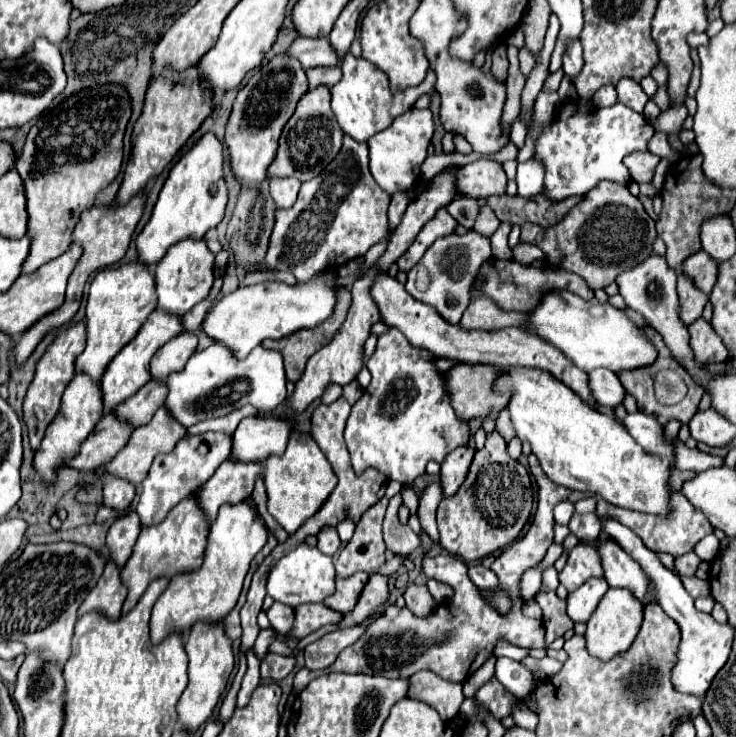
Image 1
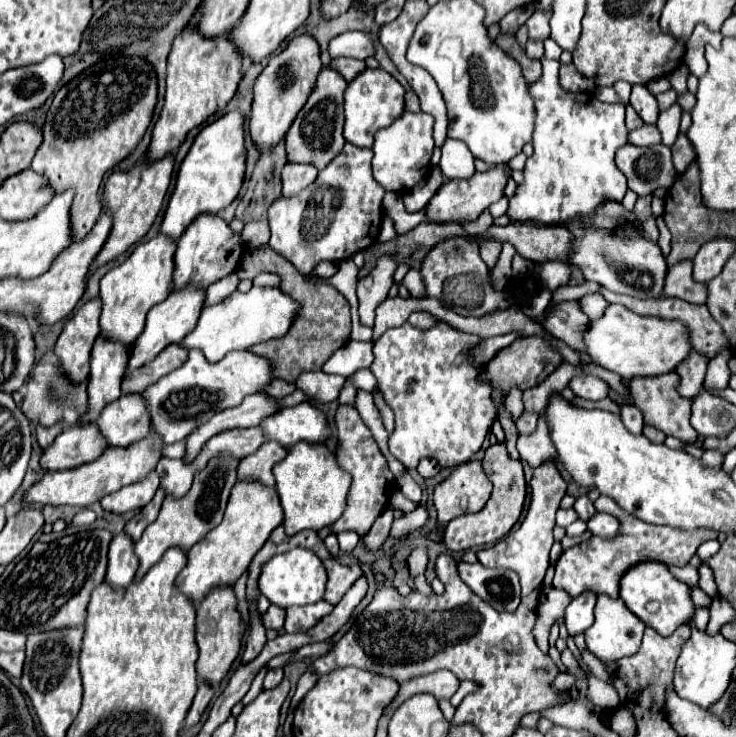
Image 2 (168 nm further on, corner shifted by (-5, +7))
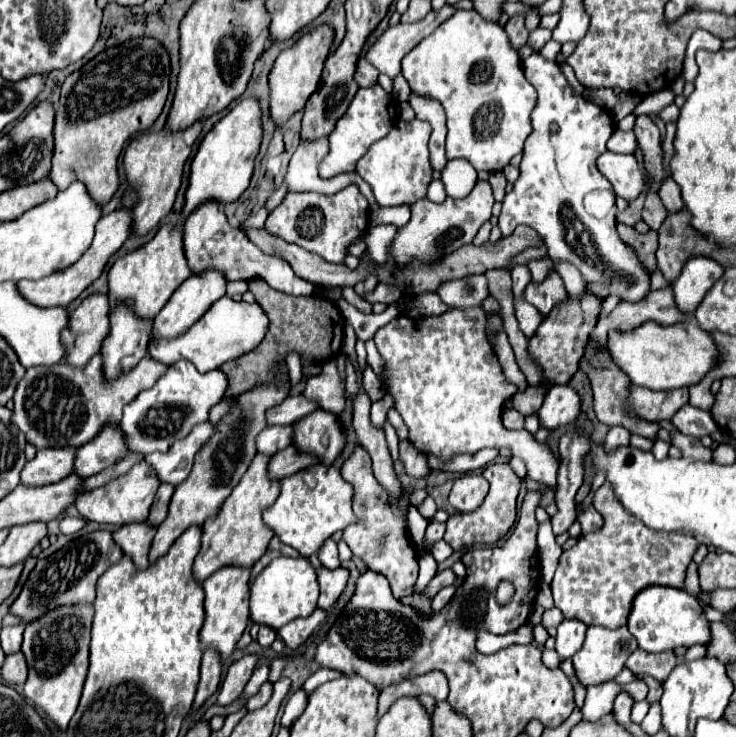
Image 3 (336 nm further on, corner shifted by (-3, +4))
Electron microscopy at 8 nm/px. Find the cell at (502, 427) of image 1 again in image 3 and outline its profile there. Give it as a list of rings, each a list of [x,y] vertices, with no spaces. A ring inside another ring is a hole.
[[[539,385],[539,387],[527,387],[523,393],[517,393],[513,397],[513,407],[517,411],[521,411],[523,415],[533,415],[543,405],[545,393],[547,393],[547,387],[543,387],[543,385]]]

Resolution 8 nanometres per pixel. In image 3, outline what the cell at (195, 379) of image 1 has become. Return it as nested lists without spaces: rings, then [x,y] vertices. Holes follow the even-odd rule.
[[[181,359],[173,363],[167,373],[151,387],[141,391],[127,407],[123,409],[121,427],[127,437],[129,451],[135,453],[153,453],[153,451],[169,451],[177,439],[183,439],[195,425],[205,423],[209,419],[209,411],[217,405],[227,391],[227,375],[221,369],[199,373],[193,363]]]

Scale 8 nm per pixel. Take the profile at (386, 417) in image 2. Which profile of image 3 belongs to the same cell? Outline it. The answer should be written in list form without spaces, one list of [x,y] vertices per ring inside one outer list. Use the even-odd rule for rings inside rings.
[[[409,441],[399,442],[399,457],[411,479],[425,479],[429,475],[431,469],[427,463],[427,455],[419,453],[413,445],[409,445]]]

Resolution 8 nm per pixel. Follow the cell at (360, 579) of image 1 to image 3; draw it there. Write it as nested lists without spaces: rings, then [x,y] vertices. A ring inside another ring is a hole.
[[[311,555],[309,561],[317,569],[317,577],[319,577],[319,585],[321,585],[319,607],[321,609],[329,609],[337,601],[337,597],[343,593],[347,581],[349,581],[349,569],[345,569],[345,567],[327,569],[327,567],[323,567],[319,563],[317,555]]]

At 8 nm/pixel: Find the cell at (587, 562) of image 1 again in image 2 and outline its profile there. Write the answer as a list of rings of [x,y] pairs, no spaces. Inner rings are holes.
[[[600,495],[594,502],[594,507],[597,512],[609,513],[619,520],[620,534],[615,538],[591,536],[589,540],[561,554],[561,558],[555,564],[553,586],[559,590],[565,590],[571,598],[583,592],[619,598],[619,580],[629,568],[641,562],[661,562],[667,566],[685,566],[689,564],[691,556],[697,552],[697,548],[703,542],[717,538],[717,532],[711,529],[683,531],[677,528],[657,528],[653,524],[645,524],[643,520],[637,520],[637,516],[625,512],[613,499],[605,495]]]

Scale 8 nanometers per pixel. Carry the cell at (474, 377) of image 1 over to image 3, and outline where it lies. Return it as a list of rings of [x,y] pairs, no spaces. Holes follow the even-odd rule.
[[[591,291],[583,299],[567,299],[565,303],[553,307],[553,311],[543,319],[537,333],[529,339],[529,359],[533,359],[541,371],[543,377],[551,385],[565,385],[573,377],[573,373],[579,369],[579,359],[583,357],[585,343],[595,329],[599,317],[599,297],[595,297]]]

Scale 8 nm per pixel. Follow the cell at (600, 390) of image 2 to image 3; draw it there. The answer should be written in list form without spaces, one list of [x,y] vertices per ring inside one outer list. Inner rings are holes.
[[[553,385],[539,409],[541,427],[557,429],[559,425],[575,421],[581,413],[581,397],[571,385]]]

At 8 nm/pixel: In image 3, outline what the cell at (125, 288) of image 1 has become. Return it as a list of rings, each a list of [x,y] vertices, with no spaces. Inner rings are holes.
[[[163,225],[145,247],[117,259],[109,269],[109,305],[133,303],[133,311],[141,319],[153,319],[169,301],[173,291],[191,275],[183,255],[183,233],[175,225]]]

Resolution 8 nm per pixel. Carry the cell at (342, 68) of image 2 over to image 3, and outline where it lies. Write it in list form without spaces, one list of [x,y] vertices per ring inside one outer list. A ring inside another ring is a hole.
[[[359,57],[357,69],[355,69],[355,81],[359,83],[359,87],[369,87],[369,85],[377,83],[377,75],[379,75],[379,71],[367,59]]]

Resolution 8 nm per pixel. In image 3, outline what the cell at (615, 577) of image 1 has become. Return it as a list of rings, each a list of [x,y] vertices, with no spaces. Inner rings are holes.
[[[651,585],[639,591],[639,597],[633,599],[627,627],[637,637],[639,647],[649,653],[669,651],[677,647],[691,647],[697,643],[709,643],[709,621],[701,605],[685,589],[675,589],[675,587],[671,589],[671,587]]]

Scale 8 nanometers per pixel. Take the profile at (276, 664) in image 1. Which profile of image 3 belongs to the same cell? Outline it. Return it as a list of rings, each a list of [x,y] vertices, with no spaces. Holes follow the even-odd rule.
[[[263,683],[261,685],[261,689],[247,701],[247,709],[249,711],[255,711],[255,709],[259,709],[259,707],[263,707],[269,699],[271,699],[271,691],[273,691],[273,683]]]

